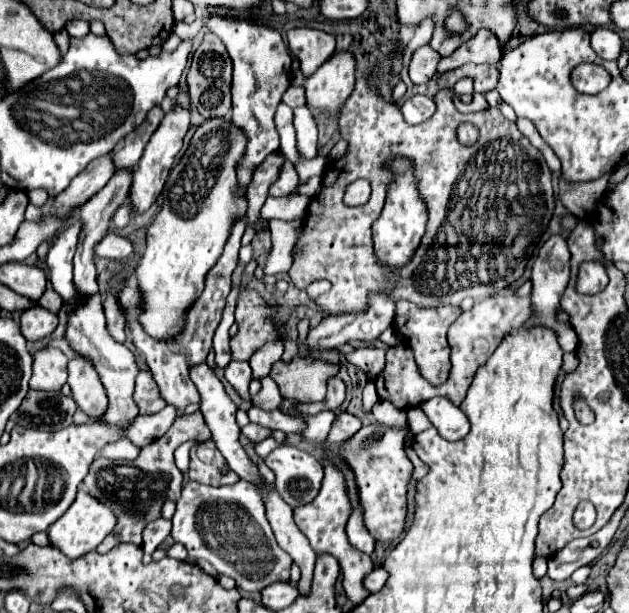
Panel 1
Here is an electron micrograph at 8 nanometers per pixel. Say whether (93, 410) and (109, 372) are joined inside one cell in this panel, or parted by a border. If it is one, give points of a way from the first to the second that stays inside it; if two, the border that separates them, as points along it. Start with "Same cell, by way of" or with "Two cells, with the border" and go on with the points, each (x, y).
Two cells, with the border (75, 353), (83, 354), (86, 358), (92, 359), (93, 365), (96, 367), (100, 380), (106, 389), (108, 407), (104, 415), (101, 415), (100, 420)

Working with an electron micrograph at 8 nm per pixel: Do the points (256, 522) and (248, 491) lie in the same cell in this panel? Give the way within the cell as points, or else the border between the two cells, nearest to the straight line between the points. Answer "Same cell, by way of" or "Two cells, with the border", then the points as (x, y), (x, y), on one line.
Same cell, by way of (251, 507)

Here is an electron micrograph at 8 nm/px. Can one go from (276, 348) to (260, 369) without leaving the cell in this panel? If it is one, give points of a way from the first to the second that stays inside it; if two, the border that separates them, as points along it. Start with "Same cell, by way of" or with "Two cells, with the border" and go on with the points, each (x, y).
Same cell, by way of (266, 359)

